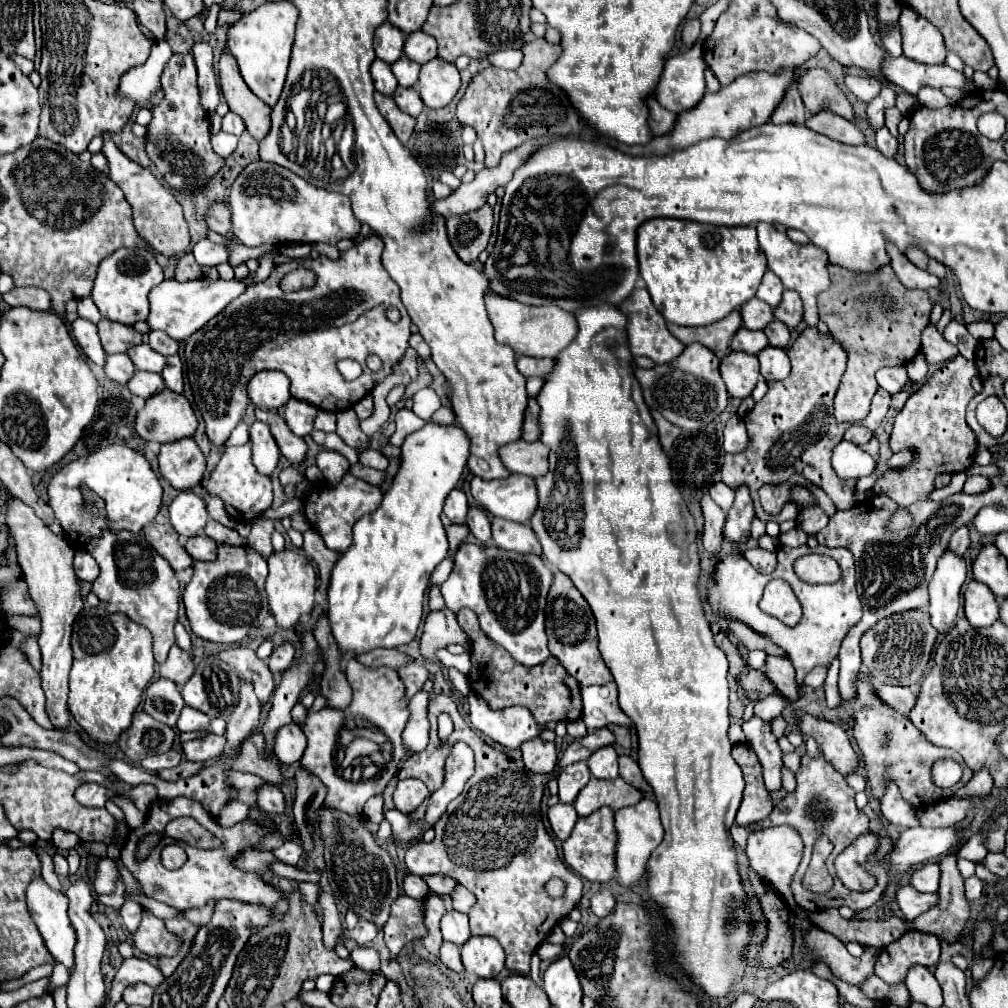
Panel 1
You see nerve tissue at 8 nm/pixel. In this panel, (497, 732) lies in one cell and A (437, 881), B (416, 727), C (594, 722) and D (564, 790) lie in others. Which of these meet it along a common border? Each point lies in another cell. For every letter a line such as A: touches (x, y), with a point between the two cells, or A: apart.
A: apart
B: apart
C: apart
D: apart

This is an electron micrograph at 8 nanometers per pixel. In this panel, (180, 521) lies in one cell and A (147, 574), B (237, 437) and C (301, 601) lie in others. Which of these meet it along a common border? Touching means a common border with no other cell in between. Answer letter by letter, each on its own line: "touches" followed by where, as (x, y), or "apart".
A: apart
B: apart
C: apart

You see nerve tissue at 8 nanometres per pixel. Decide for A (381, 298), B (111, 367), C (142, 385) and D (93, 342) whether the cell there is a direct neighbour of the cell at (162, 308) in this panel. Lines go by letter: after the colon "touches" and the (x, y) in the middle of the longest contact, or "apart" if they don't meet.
A: touches (216, 315)
B: apart
C: apart
D: apart

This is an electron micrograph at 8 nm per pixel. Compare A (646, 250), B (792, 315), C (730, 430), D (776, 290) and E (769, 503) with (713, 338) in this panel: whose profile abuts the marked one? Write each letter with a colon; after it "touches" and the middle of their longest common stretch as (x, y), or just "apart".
A: touches (702, 325)
B: apart
C: apart
D: apart
E: apart

